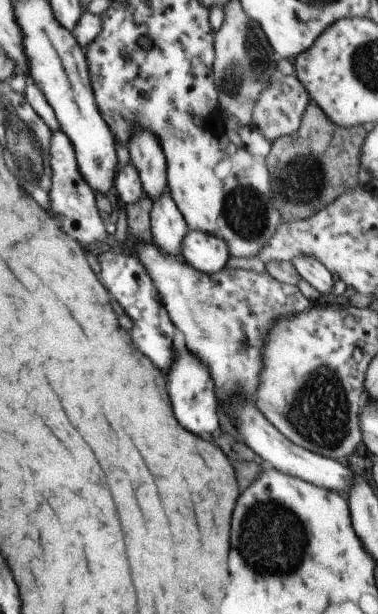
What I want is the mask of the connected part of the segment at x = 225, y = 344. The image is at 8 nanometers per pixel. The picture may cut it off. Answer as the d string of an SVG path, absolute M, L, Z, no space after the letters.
M152 240L145 243L137 241L130 247L137 249L138 260L153 279L173 324L185 336L186 348L207 364L220 402L218 412L223 430L235 434L232 419L223 412L221 402L229 400L233 394L243 394L241 399L255 400L264 336L277 319L307 310L313 302L297 286L279 282L267 273L225 267L207 274L179 262L174 256L165 255Z

